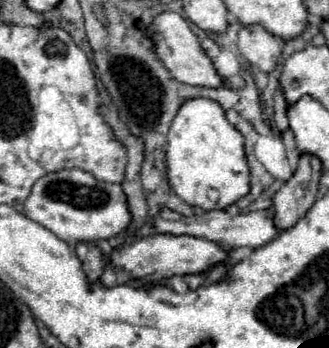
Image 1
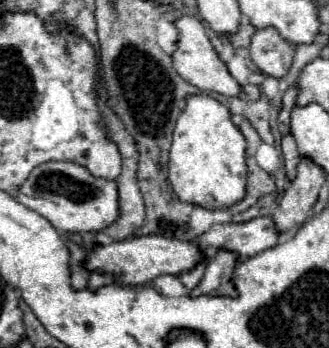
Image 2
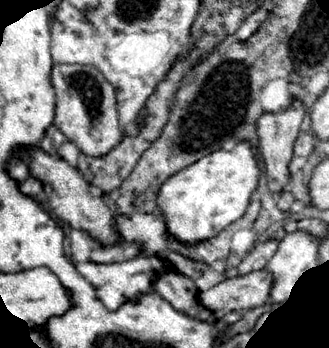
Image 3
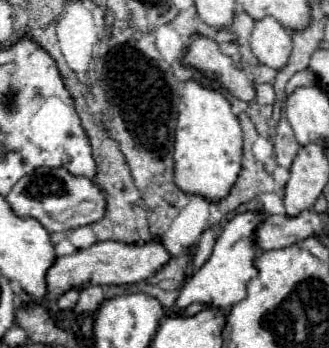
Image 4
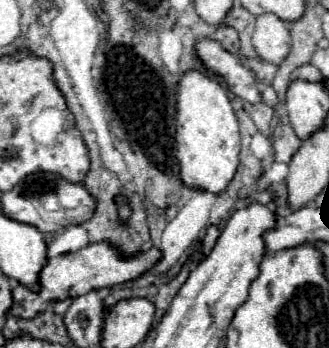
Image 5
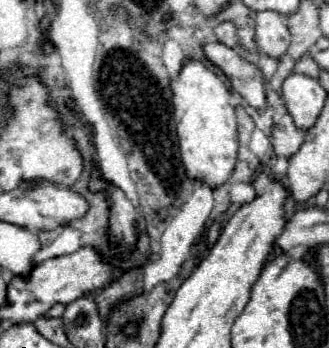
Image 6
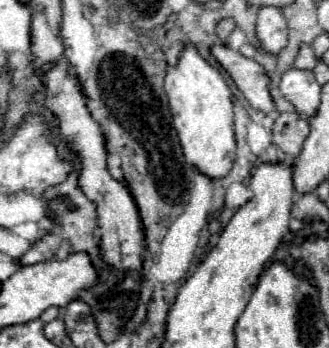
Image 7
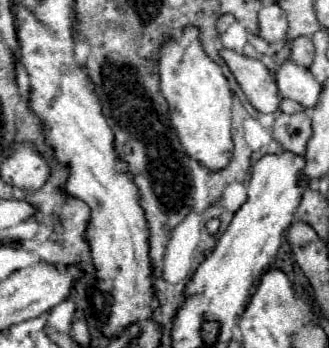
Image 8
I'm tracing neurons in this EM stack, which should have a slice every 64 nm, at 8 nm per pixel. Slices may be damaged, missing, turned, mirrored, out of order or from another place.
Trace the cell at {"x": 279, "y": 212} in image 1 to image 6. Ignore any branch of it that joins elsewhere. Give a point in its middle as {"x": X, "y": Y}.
{"x": 309, "y": 170}

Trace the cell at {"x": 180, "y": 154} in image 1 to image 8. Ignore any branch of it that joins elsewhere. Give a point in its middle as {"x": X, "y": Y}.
{"x": 201, "y": 102}

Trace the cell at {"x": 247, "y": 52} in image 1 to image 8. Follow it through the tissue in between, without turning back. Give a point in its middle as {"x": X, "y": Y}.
{"x": 273, "y": 23}

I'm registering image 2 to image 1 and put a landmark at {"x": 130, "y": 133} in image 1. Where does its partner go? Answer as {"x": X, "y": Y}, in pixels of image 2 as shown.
{"x": 134, "y": 130}

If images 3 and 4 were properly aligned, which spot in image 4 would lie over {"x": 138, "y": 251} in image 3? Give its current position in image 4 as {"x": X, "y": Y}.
{"x": 210, "y": 242}

